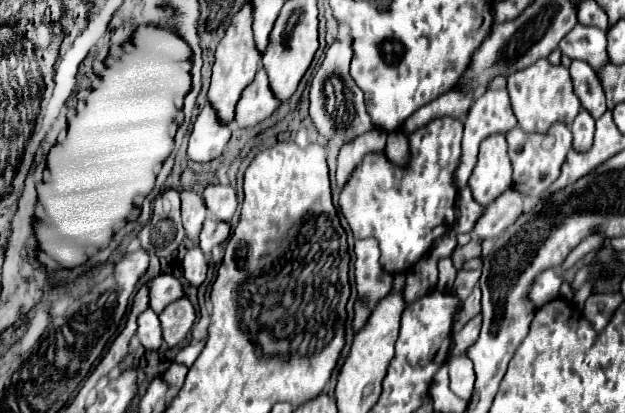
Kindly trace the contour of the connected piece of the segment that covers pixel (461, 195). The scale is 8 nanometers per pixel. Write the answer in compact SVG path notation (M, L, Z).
M462 188L458 192L458 224L456 232L470 232L474 228L474 220L482 214L482 206L474 202L468 188Z

